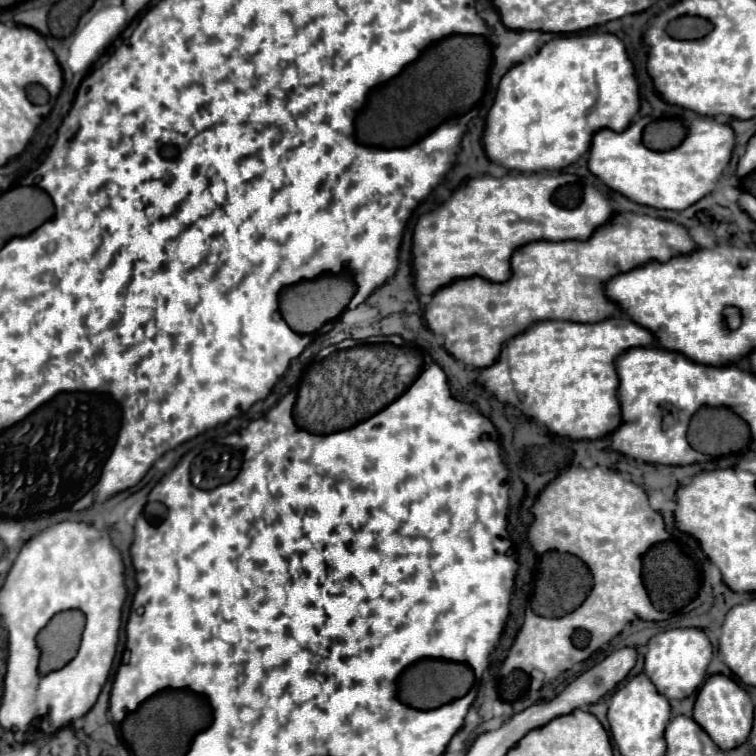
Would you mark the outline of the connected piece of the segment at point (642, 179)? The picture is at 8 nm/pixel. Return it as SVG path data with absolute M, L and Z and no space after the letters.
M636 116L621 133L611 129L597 131L591 139L587 167L609 189L639 205L669 211L687 209L715 187L715 181L731 159L735 133L729 125L717 123L715 119L687 119L683 121L687 135L679 147L669 151L651 151L641 143L641 131L649 122L647 116Z

